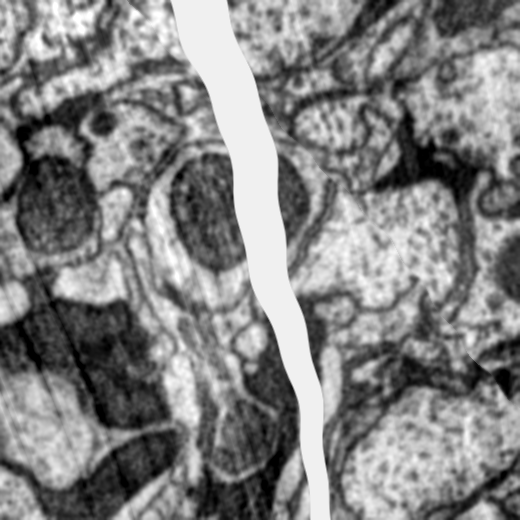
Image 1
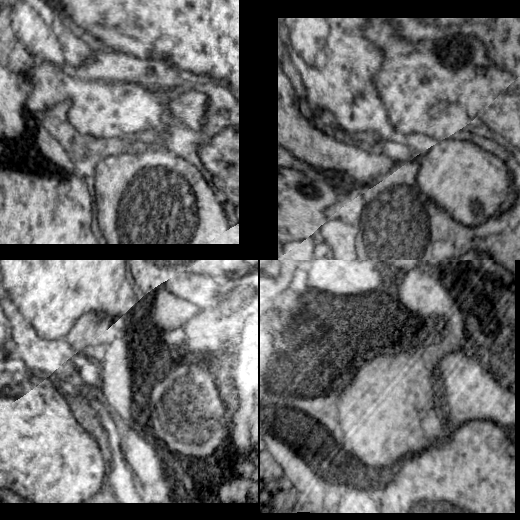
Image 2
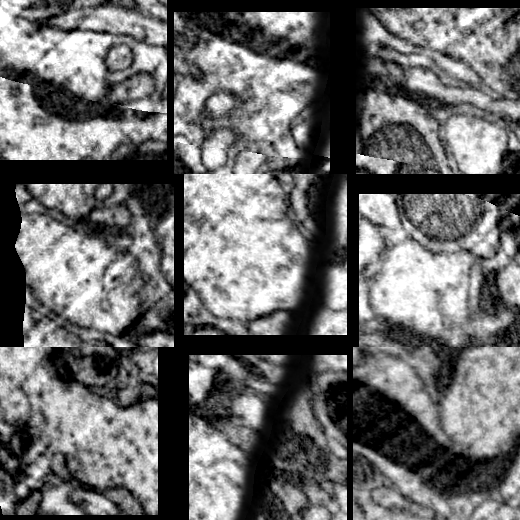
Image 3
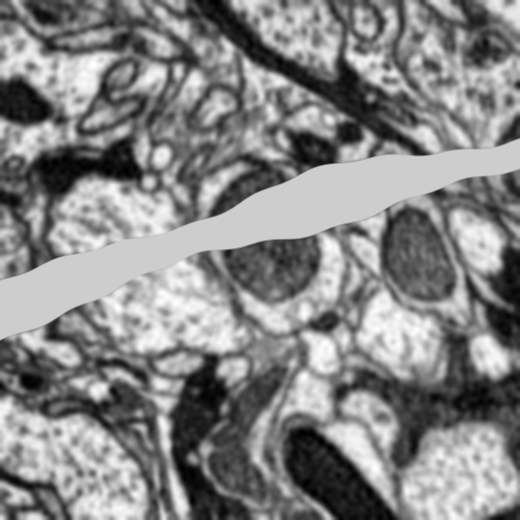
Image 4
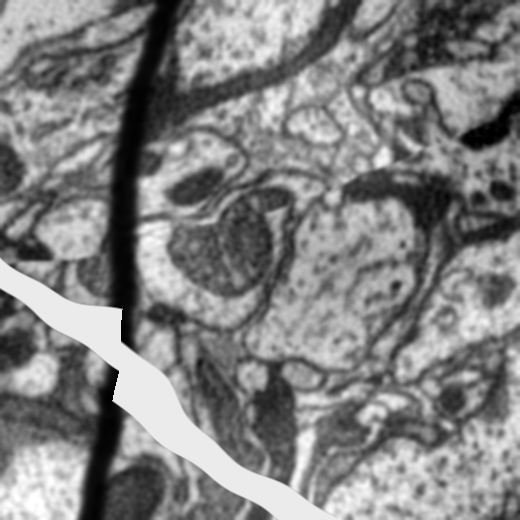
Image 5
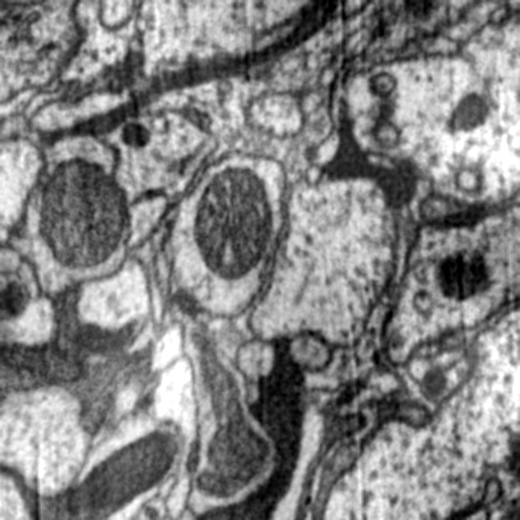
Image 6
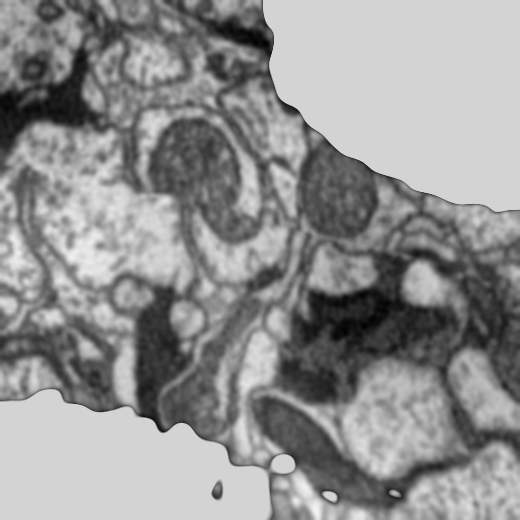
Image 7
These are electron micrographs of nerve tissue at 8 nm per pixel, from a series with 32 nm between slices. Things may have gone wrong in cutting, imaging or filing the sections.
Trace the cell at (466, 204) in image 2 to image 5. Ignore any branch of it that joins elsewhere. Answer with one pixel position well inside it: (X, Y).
(70, 230)

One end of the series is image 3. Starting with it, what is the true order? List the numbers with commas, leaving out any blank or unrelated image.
3, 4, 5, 6, 7, 1, 2

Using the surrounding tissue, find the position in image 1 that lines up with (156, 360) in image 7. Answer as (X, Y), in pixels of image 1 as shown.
(279, 382)

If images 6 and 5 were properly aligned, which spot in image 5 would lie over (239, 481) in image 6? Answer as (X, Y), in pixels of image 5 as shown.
(229, 511)

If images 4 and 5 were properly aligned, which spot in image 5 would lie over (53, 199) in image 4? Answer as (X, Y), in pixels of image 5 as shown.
(424, 239)

